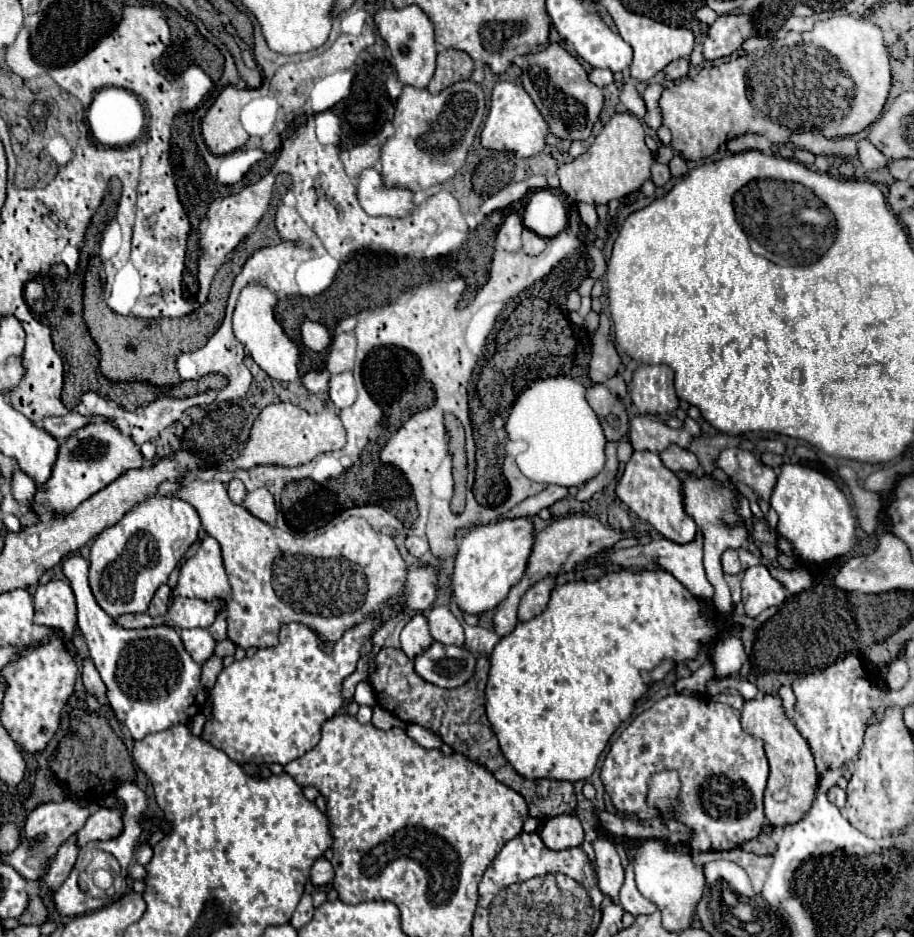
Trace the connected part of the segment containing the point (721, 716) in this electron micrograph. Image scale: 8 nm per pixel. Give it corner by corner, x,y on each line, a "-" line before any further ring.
681,693
667,695
665,699
657,701
651,709
637,715
629,723
629,727
617,737
617,741
611,745
611,751
603,761
601,779
617,811
639,819
649,819
657,815
653,815
653,807
645,803
647,781
649,775
653,775
653,771
665,771
665,769
677,769
681,775
683,807
677,815
677,821
683,821
695,831
689,843
693,851
733,849
757,837
763,831
765,825
763,791
769,777
765,749
761,739
743,731
739,723
739,713
729,705
711,701
709,697
687,697

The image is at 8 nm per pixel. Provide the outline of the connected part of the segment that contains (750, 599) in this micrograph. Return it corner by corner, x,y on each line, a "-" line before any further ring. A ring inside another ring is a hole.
757,565
743,573
741,599
745,605
745,615
749,619
757,619
761,611
773,605
781,605
785,601
785,595
785,587
771,577
767,567

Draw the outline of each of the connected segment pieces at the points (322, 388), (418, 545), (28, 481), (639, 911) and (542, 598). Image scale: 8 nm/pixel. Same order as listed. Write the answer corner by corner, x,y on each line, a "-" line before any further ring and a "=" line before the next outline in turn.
317,370
308,372
301,378
304,387
313,394
326,394
329,391
329,372
=
407,537
405,547
407,547
407,551
409,551
413,557
417,557
417,559
421,559
421,557
429,551
429,543
427,543
425,539
421,539
421,537
=
15,471
13,479
11,479
11,489
13,489
13,497
23,503
29,505
29,499
33,499
33,491
35,491
35,481
23,473
23,471
=
629,861
629,867
625,869
625,883
621,889
621,907
625,911
629,911
631,915
643,915
643,913
653,913
657,911
657,907
653,907
653,903
649,903
649,899
645,899
635,885
635,877
633,877
633,863
=
545,577
527,589
527,593
521,597
519,603
519,621
529,621
537,617
541,611
545,611
551,591
555,587
555,579
557,577

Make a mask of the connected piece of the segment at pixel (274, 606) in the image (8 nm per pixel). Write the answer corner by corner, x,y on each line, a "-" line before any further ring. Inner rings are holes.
185,477
179,481
179,487
171,495
193,505
199,513
203,529
221,545
223,563
231,585
231,597
227,603
227,633
229,639
233,639
233,643
243,649
273,647
273,643
277,643
281,623
291,621
299,621
317,631
321,641
325,641
325,647
329,649
349,627
365,619
377,607
383,607
389,595
397,595
397,591
401,591
405,583
407,567
399,555
397,545
393,543
394,537
406,538
405,531
383,530
386,535
373,531
369,523
361,517
347,517
343,521
335,521
334,518
324,527
311,533
303,533
303,537
299,537
285,533
279,527
257,519
245,507
235,505
227,497
225,485
219,481

